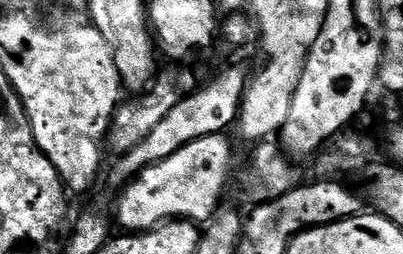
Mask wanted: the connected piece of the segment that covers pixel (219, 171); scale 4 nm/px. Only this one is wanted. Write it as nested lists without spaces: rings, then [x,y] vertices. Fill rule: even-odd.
[[[221,133],[196,139],[137,175],[119,192],[120,204],[114,210],[119,226],[121,223],[128,233],[143,233],[165,221],[191,221],[204,225],[215,219],[222,207],[220,198],[232,175],[232,143],[228,137]]]

